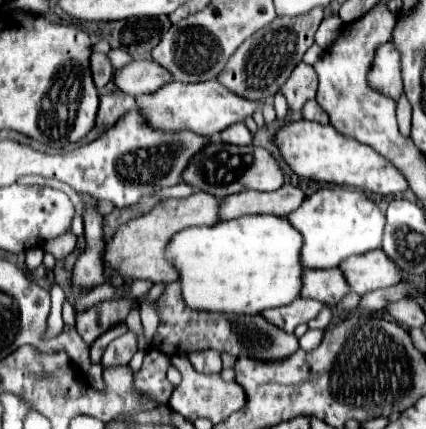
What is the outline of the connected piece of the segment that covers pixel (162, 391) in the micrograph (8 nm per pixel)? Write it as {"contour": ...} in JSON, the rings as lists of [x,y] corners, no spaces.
{"contour":[[[148,349],[142,369],[134,375],[136,391],[146,393],[156,403],[166,403],[174,389],[174,385],[166,379],[168,365],[170,365],[168,355],[160,353],[158,349]]]}

